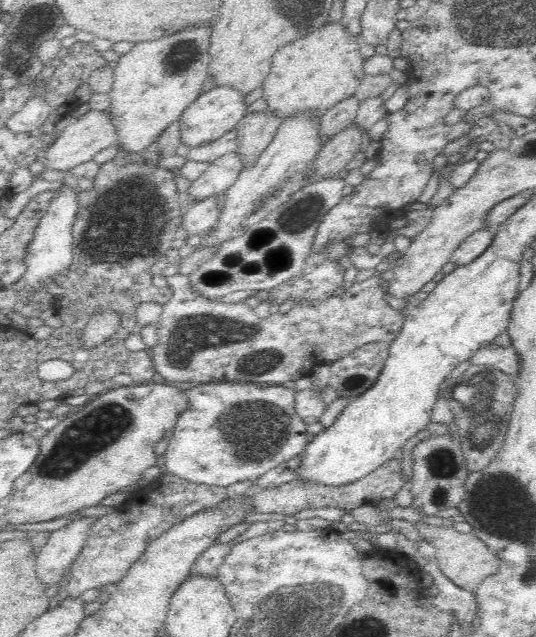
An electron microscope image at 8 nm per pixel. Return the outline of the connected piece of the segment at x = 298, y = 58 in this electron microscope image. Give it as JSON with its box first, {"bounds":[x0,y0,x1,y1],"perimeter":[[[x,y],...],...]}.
{"bounds":[264,21,365,119],"perimeter":[[[341,21],[328,23],[318,31],[312,31],[304,39],[298,39],[282,47],[274,55],[272,71],[264,83],[264,99],[268,109],[286,119],[298,111],[310,111],[314,117],[322,117],[334,103],[355,95],[365,77],[360,44],[343,27]]]}

